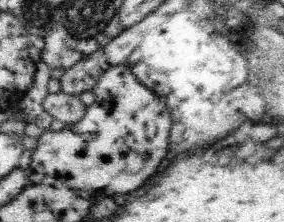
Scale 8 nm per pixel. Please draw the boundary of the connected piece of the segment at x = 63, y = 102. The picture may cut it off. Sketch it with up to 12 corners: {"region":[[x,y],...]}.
{"region":[[53,85],[43,100],[45,110],[63,125],[79,123],[86,97]]}

